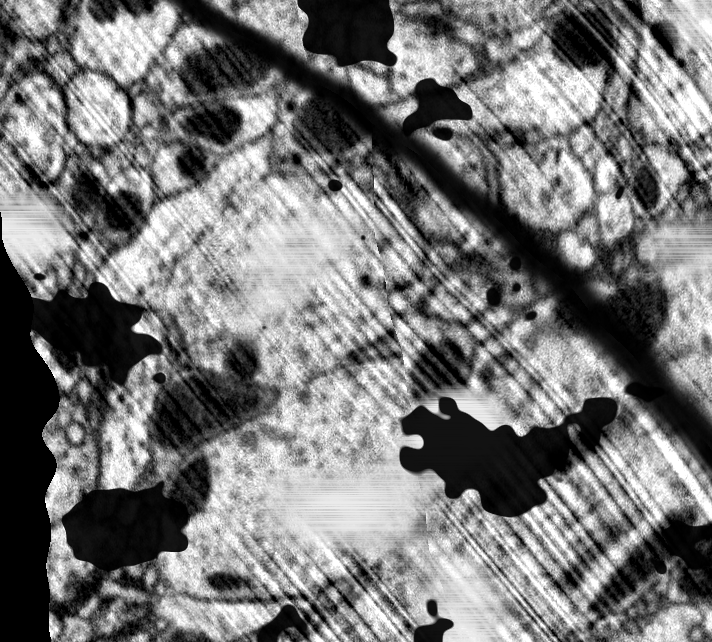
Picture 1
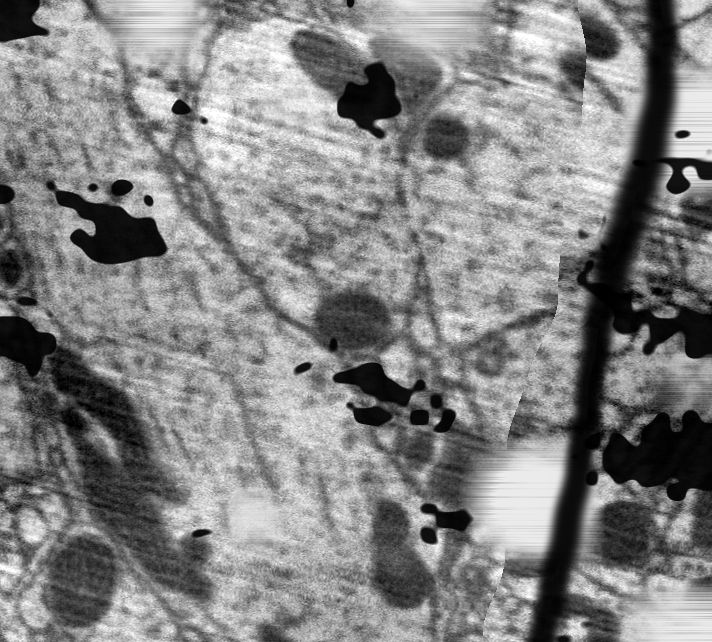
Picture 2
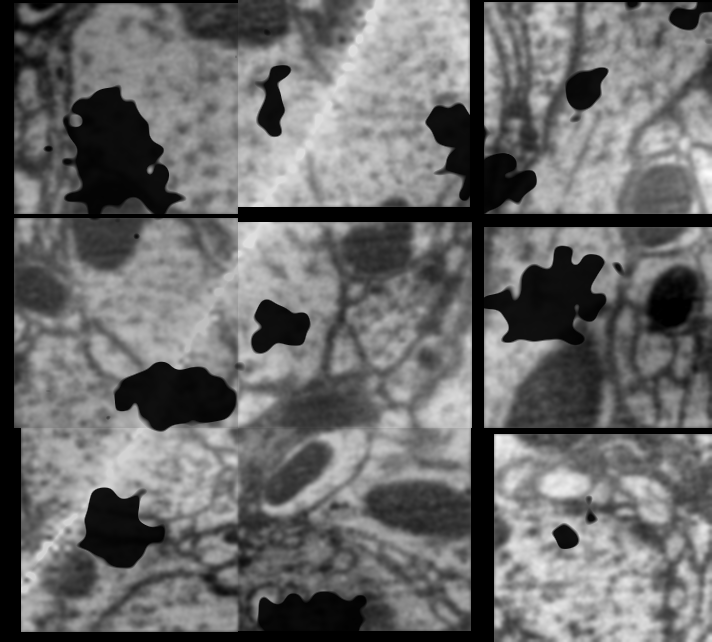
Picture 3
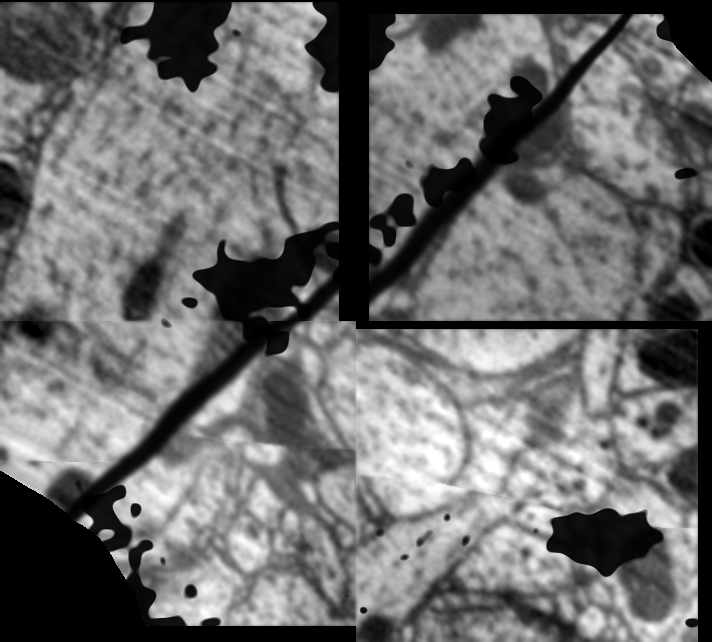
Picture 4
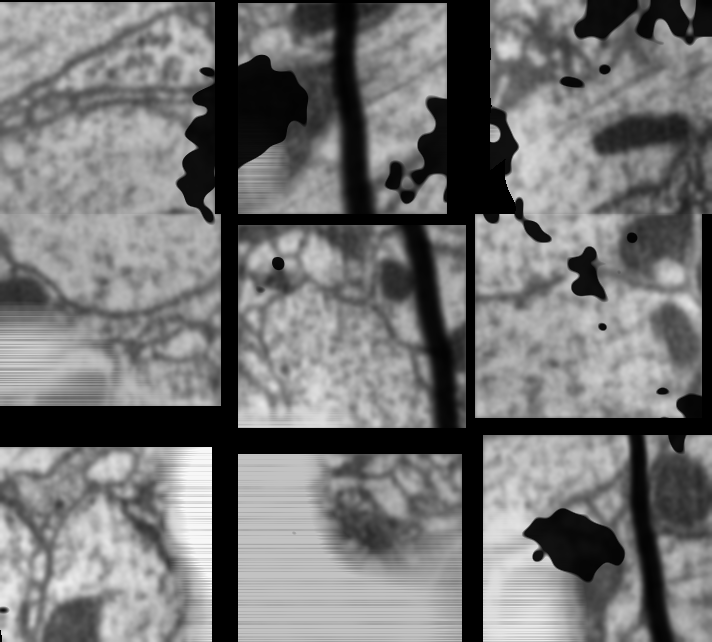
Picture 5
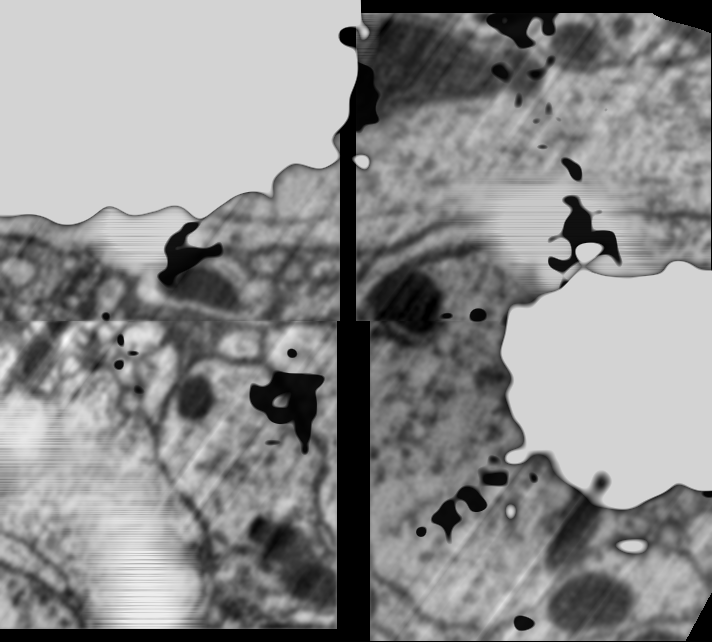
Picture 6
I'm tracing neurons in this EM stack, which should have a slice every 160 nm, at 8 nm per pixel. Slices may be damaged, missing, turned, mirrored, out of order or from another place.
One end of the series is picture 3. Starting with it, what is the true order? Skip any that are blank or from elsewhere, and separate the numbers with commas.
3, 5, 6, 2, 1, 4

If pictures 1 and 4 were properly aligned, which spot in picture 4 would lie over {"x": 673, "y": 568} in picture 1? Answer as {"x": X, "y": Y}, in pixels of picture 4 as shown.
{"x": 23, "y": 190}

